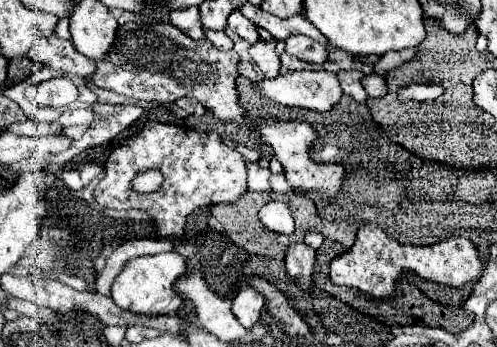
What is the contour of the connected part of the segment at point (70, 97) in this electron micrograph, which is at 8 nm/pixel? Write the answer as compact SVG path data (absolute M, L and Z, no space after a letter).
M56 77L28 87L26 95L38 107L66 107L78 99L78 89L68 77Z

